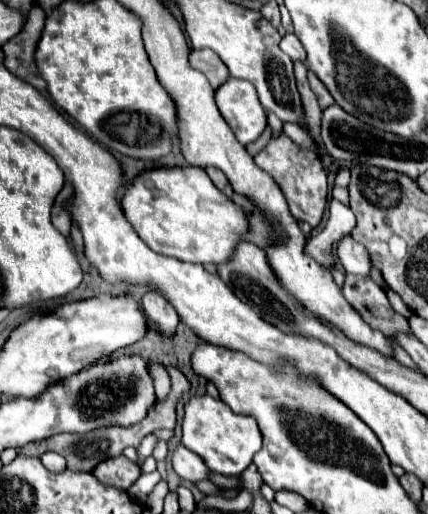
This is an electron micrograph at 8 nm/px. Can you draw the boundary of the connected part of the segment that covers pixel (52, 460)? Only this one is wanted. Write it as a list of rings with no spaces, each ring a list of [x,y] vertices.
[[[50,451],[48,453],[42,453],[40,455],[40,461],[50,471],[64,471],[66,469],[66,459],[62,455],[58,455],[58,453],[50,453]]]

